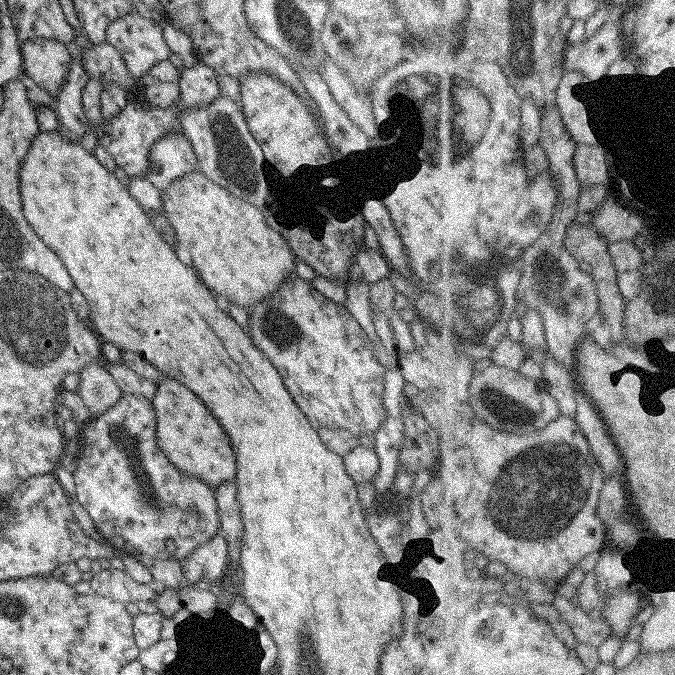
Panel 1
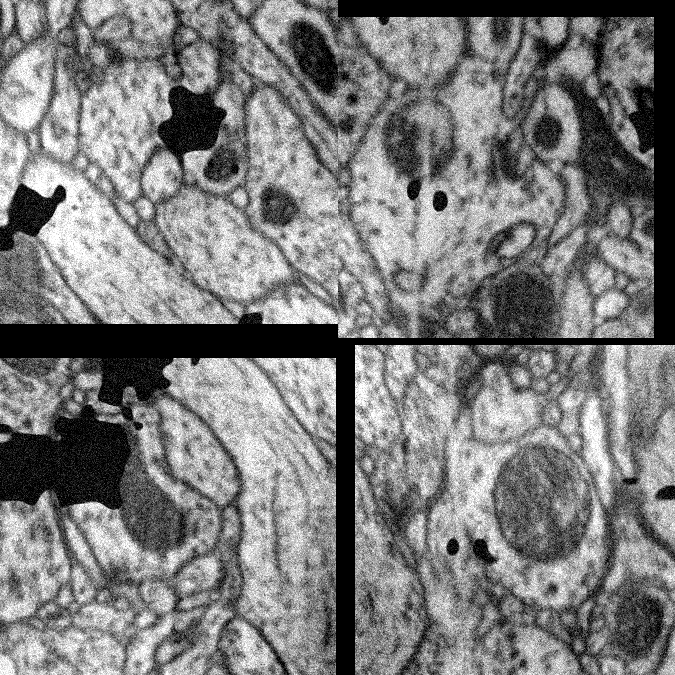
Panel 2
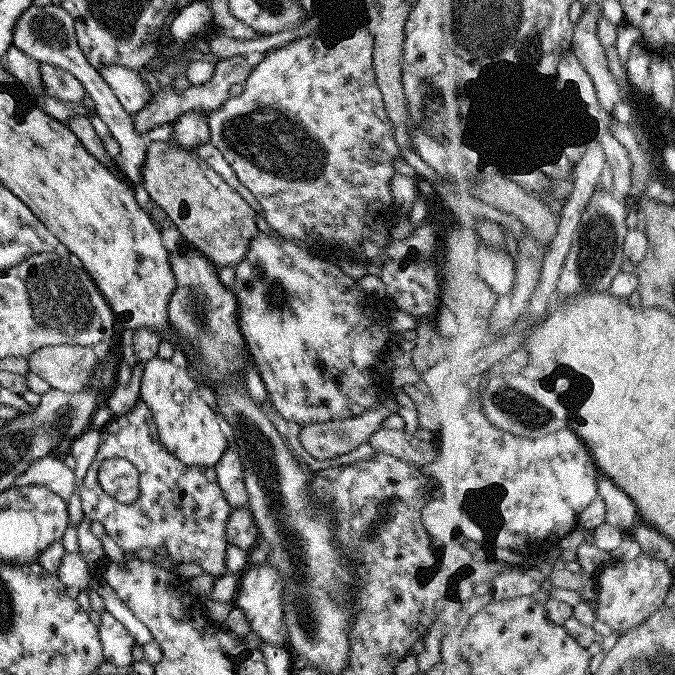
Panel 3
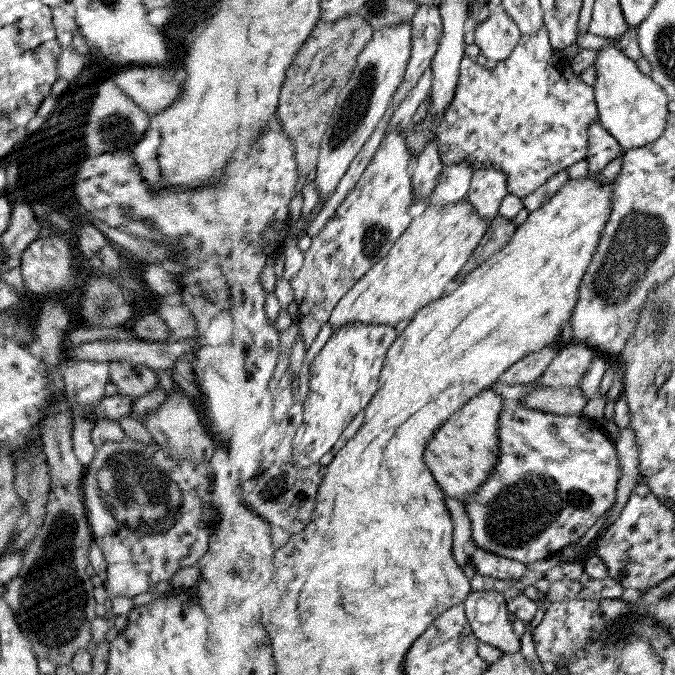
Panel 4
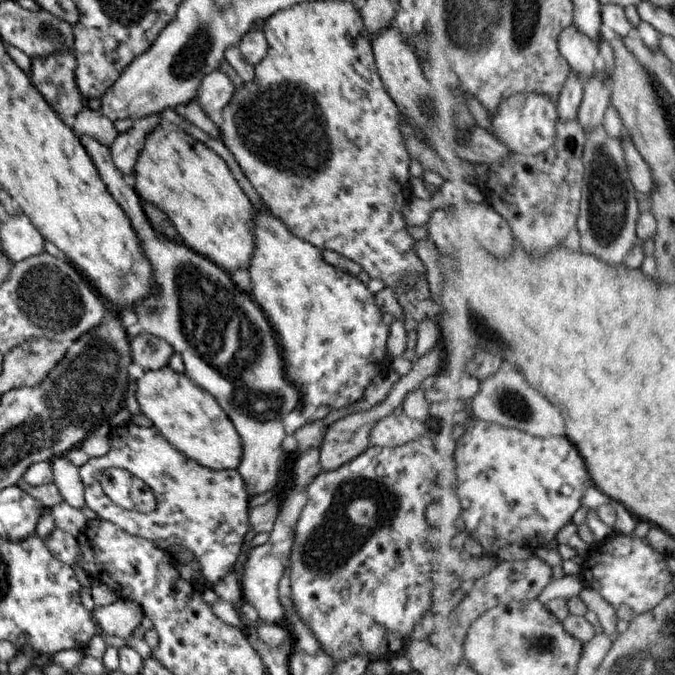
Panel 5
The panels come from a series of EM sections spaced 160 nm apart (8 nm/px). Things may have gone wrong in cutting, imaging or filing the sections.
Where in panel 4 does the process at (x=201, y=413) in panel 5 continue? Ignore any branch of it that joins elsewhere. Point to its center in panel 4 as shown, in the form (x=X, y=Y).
(x=459, y=457)

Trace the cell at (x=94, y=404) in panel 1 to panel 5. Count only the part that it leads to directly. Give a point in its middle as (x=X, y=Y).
(x=24, y=365)

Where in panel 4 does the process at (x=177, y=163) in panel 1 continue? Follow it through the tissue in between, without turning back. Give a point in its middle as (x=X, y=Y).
(x=488, y=188)

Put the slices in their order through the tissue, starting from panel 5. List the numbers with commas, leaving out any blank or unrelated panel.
5, 3, 1, 2, 4

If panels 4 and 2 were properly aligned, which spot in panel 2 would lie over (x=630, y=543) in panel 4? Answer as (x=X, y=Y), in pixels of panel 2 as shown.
(x=27, y=558)

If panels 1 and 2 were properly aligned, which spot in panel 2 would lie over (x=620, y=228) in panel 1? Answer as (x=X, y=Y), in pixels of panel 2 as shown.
(x=605, y=246)

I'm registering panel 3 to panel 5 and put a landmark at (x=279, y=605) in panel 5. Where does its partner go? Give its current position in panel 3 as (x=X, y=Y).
(x=289, y=607)

